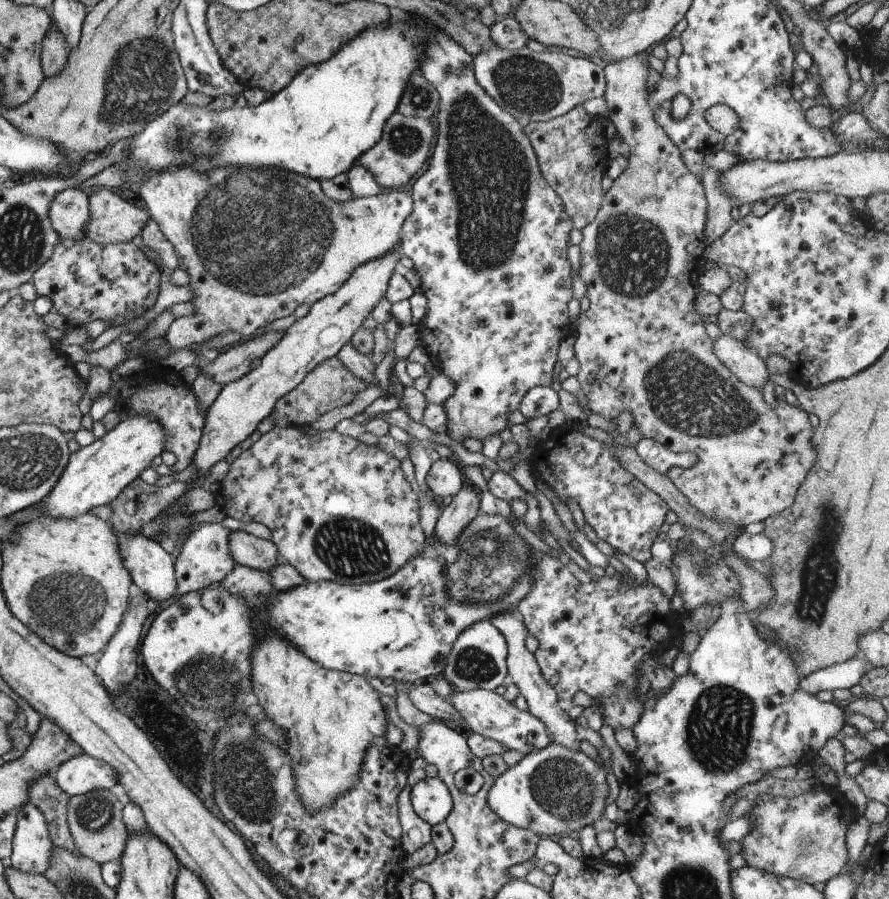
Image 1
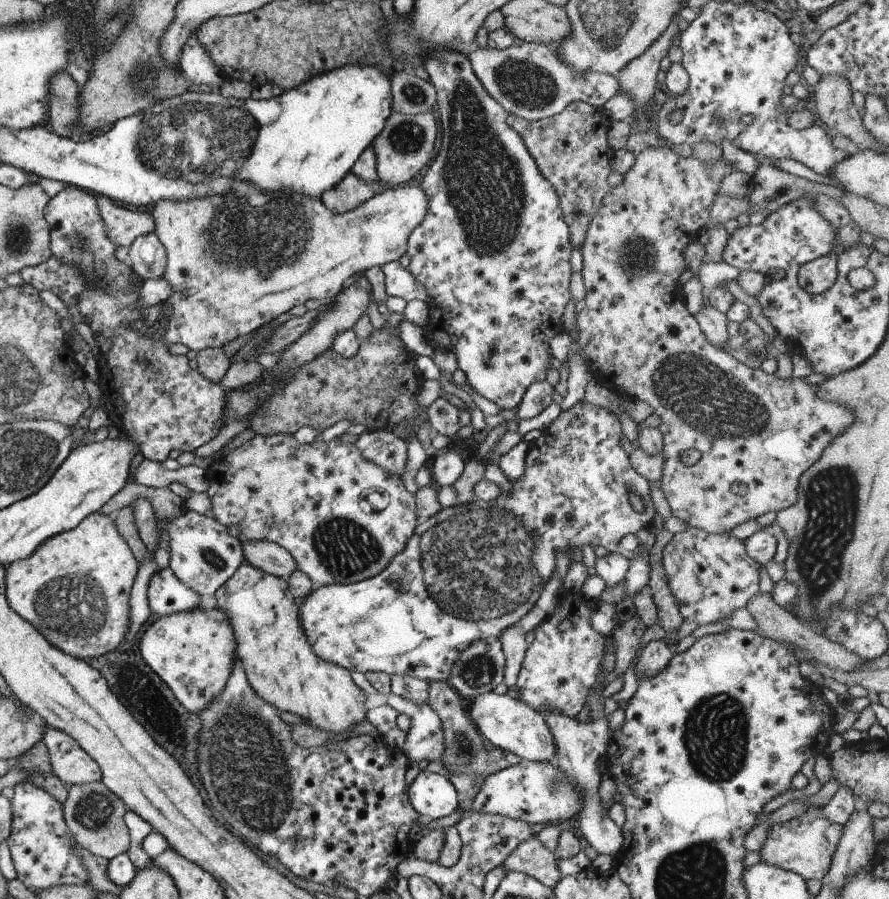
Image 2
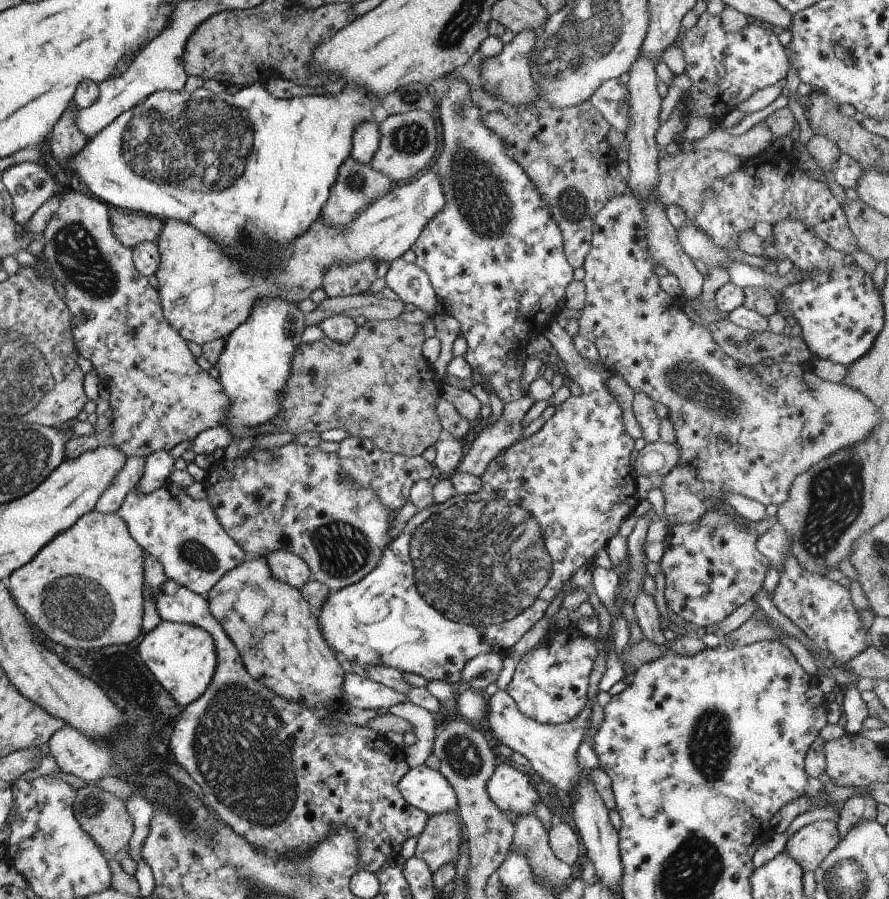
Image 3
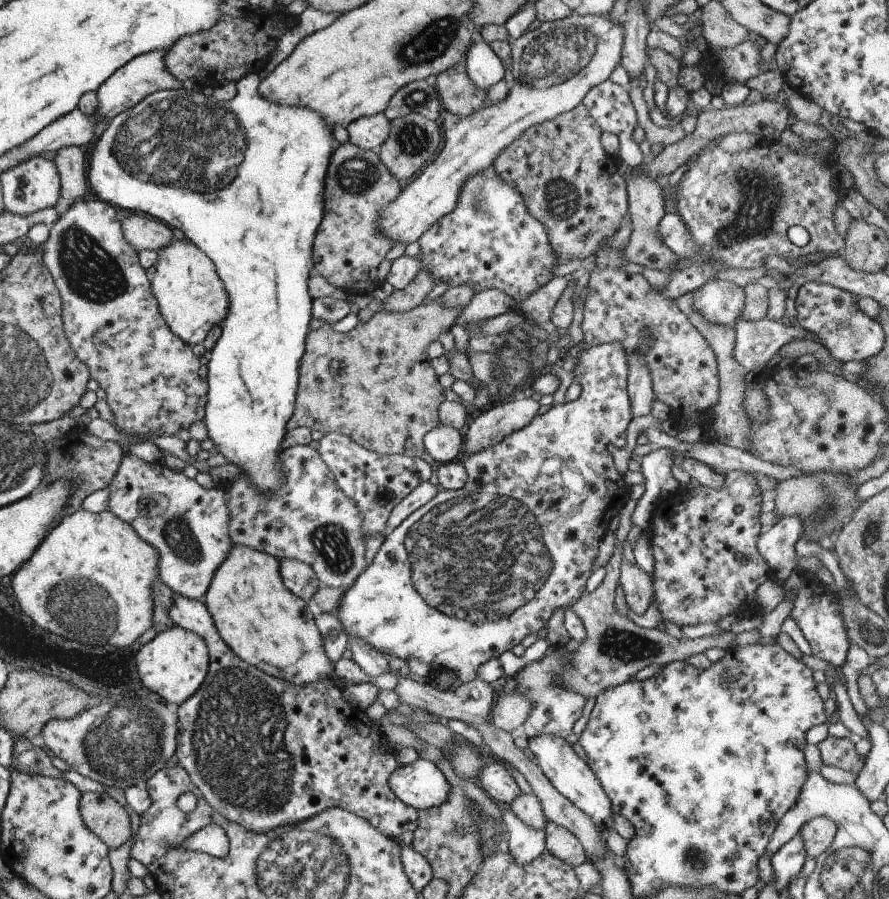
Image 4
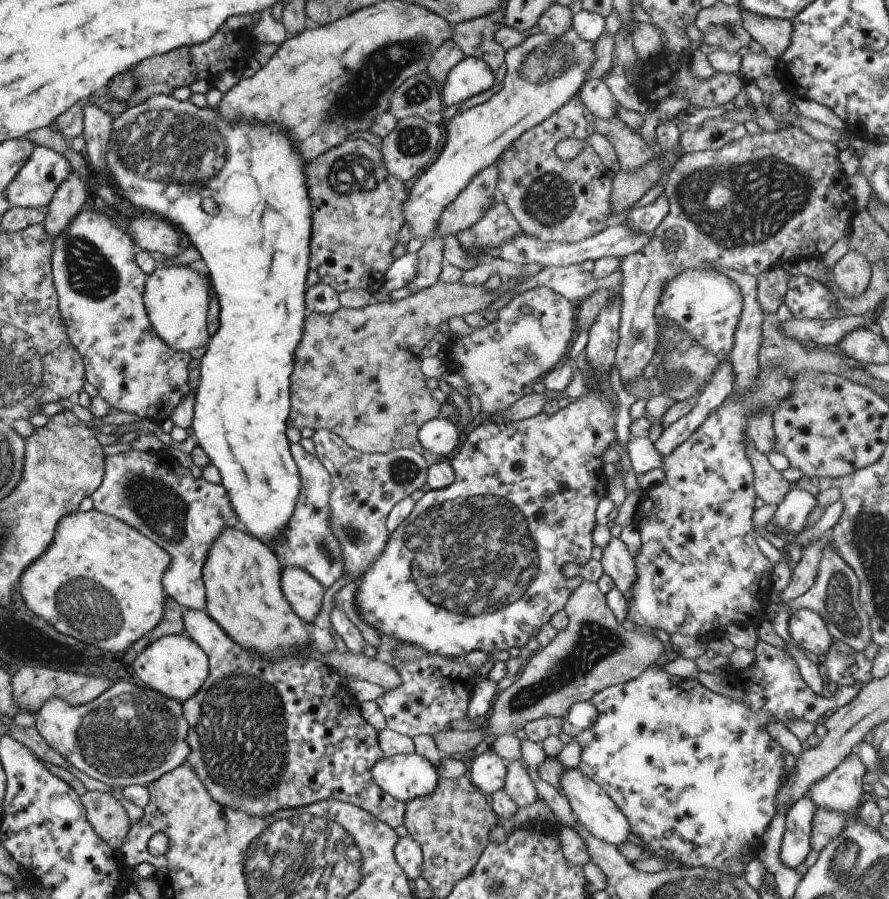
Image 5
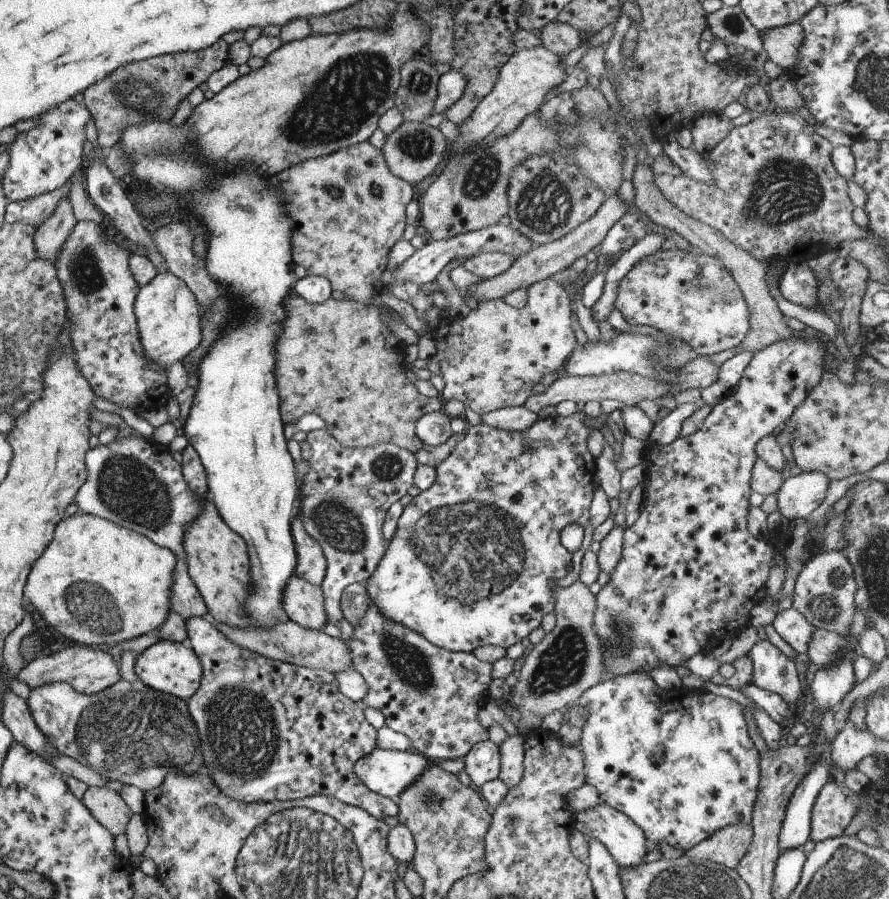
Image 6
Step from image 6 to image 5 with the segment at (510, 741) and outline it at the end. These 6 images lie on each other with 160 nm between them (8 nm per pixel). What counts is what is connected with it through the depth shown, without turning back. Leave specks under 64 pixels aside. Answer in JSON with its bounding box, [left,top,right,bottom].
[503,761,537,807]

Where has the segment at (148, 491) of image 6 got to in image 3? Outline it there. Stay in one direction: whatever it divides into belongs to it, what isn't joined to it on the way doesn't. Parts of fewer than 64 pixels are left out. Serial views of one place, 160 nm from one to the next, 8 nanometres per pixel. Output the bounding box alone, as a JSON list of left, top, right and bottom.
[116,481,244,599]

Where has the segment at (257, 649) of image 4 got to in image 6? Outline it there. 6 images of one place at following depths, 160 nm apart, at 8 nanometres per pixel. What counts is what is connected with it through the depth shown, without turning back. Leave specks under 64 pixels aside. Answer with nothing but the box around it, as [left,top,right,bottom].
[180,444,253,629]

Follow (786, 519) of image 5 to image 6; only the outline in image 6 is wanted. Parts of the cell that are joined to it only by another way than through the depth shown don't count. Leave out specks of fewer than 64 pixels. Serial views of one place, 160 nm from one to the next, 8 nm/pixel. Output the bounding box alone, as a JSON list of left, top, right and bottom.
[777,472,828,520]

